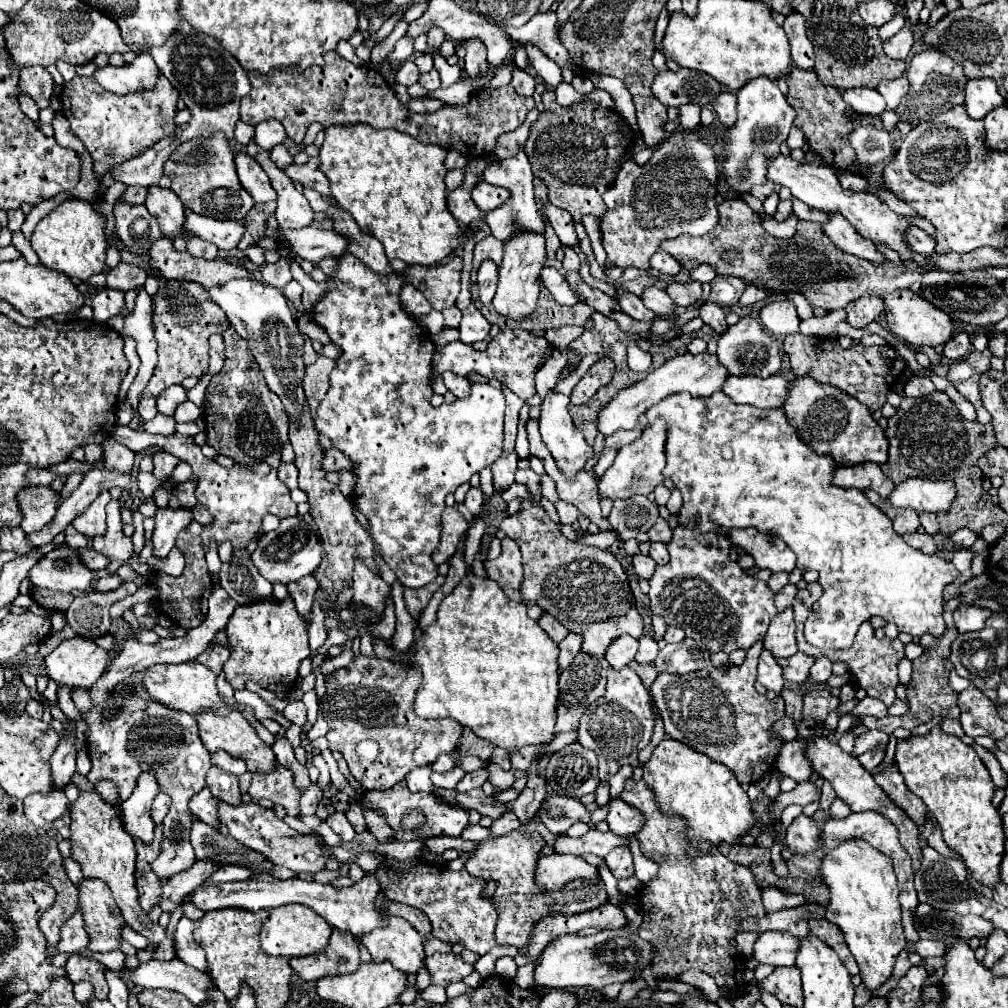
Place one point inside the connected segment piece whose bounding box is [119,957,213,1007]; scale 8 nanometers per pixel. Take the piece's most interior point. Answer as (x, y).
(174, 975)

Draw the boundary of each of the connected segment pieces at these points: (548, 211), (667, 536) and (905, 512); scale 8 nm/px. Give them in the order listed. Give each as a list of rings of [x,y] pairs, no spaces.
[[[545,203],[545,205],[541,205],[541,213],[543,213],[545,219],[551,223],[551,227],[555,229],[557,237],[561,239],[561,243],[575,245],[575,243],[579,241],[577,235],[575,235],[573,219],[569,217],[569,213],[565,213],[565,209],[555,207],[555,205],[551,205],[551,203]]]
[[[657,519],[655,527],[649,531],[649,539],[651,541],[659,541],[659,543],[669,543],[671,541],[671,527],[665,519]]]
[[[865,491],[865,495],[869,497],[869,501],[873,503],[873,505],[877,505],[891,521],[893,521],[893,527],[895,527],[895,531],[899,533],[899,535],[907,535],[907,533],[915,533],[917,529],[919,529],[919,515],[913,511],[913,509],[897,509],[897,507],[893,507],[893,505],[889,505],[889,501],[887,499],[883,499],[883,497],[879,497],[877,493],[873,493],[873,491]]]

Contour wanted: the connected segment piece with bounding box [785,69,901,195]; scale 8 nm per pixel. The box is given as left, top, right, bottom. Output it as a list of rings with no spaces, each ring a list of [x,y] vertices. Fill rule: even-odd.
[[[791,69],[791,73],[785,77],[787,85],[789,85],[789,95],[787,95],[787,101],[791,107],[795,107],[797,111],[797,119],[795,119],[795,125],[805,133],[805,139],[809,143],[809,147],[813,149],[815,155],[819,155],[827,165],[839,169],[839,171],[849,171],[853,175],[861,175],[869,181],[869,193],[879,193],[885,189],[885,183],[883,183],[883,177],[881,177],[881,171],[885,169],[885,165],[889,161],[893,161],[895,157],[895,151],[897,151],[897,145],[901,141],[901,133],[899,129],[895,127],[895,131],[891,131],[891,137],[893,137],[893,153],[877,167],[873,169],[865,169],[859,165],[857,161],[857,155],[849,143],[849,135],[853,129],[861,127],[861,125],[875,125],[877,129],[885,129],[881,119],[877,115],[857,115],[853,109],[849,109],[841,97],[841,91],[831,87],[831,85],[825,85],[819,81],[817,73],[815,71],[801,71],[801,69]]]

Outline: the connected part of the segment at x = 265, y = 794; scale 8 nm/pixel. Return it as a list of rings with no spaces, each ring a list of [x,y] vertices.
[[[281,765],[269,775],[255,775],[247,793],[251,795],[253,801],[269,799],[275,805],[285,807],[287,815],[293,815],[293,817],[299,815],[301,795],[293,785],[293,773],[289,773],[289,769],[283,769]]]

